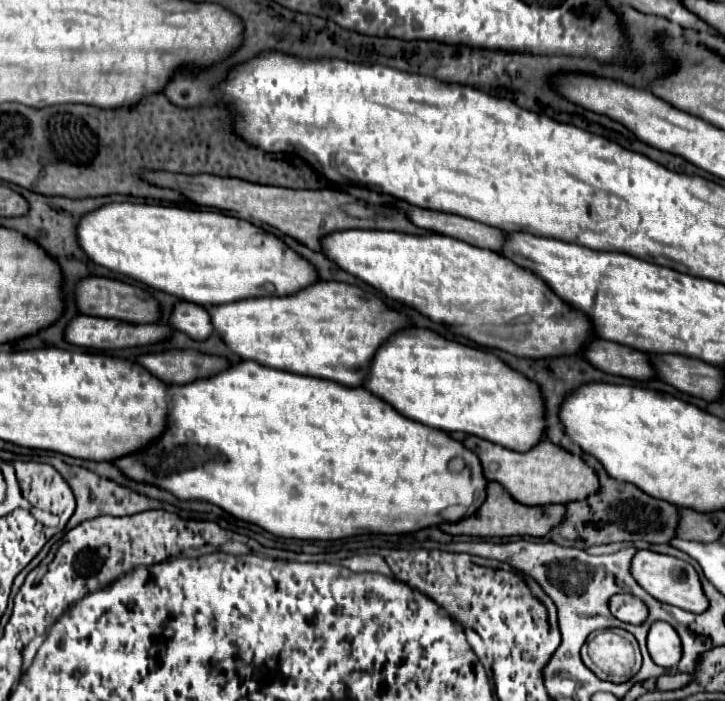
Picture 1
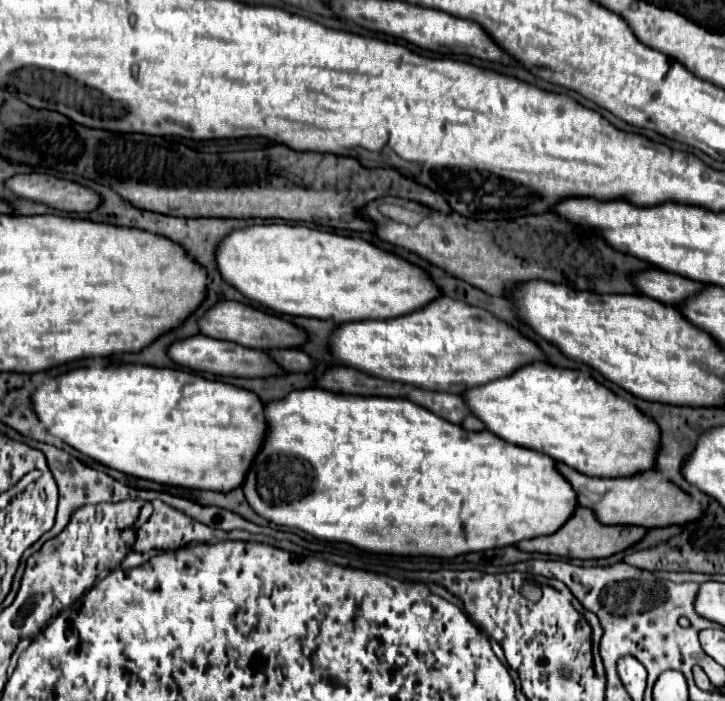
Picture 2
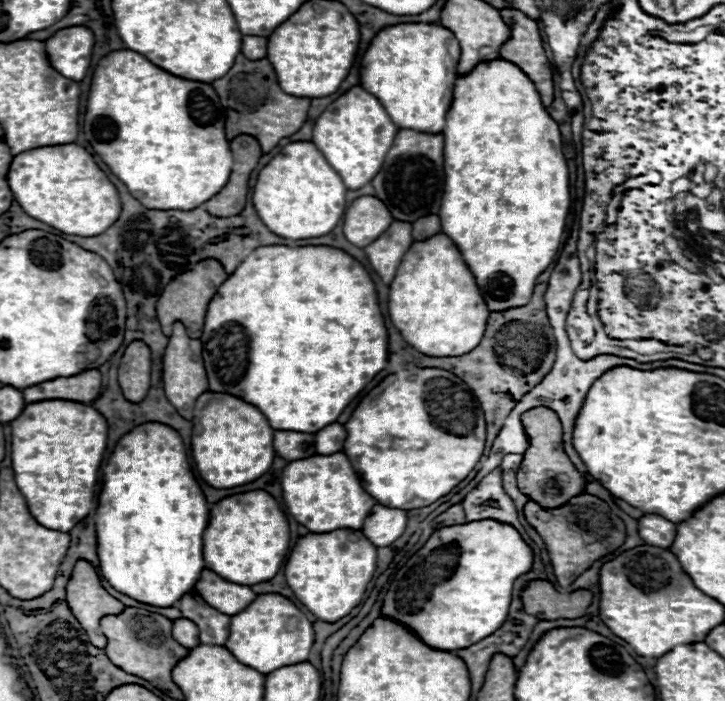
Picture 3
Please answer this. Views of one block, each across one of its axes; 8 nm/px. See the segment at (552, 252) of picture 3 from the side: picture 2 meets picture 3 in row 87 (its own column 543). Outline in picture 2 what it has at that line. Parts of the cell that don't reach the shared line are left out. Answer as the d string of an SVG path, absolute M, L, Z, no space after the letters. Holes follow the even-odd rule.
M304 388L294 390L282 400L272 400L264 404L262 422L266 424L264 430L264 442L254 456L252 468L246 472L242 490L252 506L252 510L262 516L268 522L274 522L278 526L298 528L302 532L308 532L314 538L330 540L330 542L348 542L360 550L368 552L382 552L382 554L398 554L398 556L458 556L466 552L480 552L490 548L502 548L516 544L524 538L534 538L540 534L552 534L564 518L572 512L572 506L576 506L576 494L572 486L560 476L560 472L554 468L554 460L542 452L534 452L528 448L520 448L514 444L508 444L500 440L498 436L490 434L488 430L478 432L466 432L464 428L432 414L430 410L416 406L408 398L384 398L384 396L358 396L358 394L334 394L322 388ZM260 474L262 474L262 498L260 498ZM340 484L344 490L344 496L340 496ZM478 512L478 518L468 518L470 514Z

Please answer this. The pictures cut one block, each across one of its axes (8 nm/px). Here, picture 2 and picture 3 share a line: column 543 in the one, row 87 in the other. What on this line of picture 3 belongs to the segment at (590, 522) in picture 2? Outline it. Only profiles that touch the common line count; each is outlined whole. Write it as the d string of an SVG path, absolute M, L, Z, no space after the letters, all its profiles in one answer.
M502 8L500 16L510 26L510 38L500 46L500 56L504 60L514 62L518 68L522 68L528 74L528 78L534 82L534 86L536 86L536 90L538 90L538 94L542 98L542 104L550 106L552 98L554 98L552 64L546 58L546 52L544 52L544 46L542 46L542 38L540 38L540 30L538 30L536 20L530 20L524 12L518 12L516 8Z

